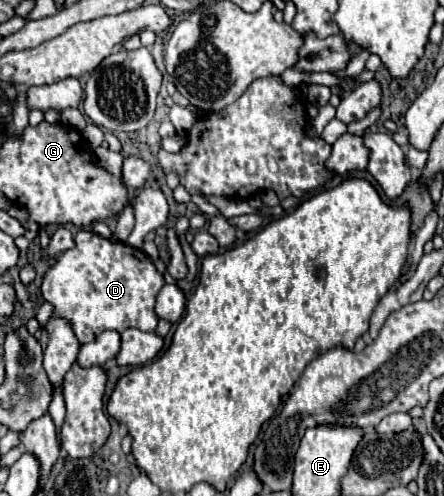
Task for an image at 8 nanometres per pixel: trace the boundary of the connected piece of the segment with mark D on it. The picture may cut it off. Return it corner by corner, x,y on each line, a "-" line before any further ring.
78,231
74,237
76,245
58,255
54,265
46,271
42,279
42,297
52,305
52,317
66,319
80,343
94,341
102,331
124,331
136,327
140,331
154,331
158,317
154,313
156,295
164,285
164,275
154,267
150,257
142,249
134,249
122,241
104,239
92,231

